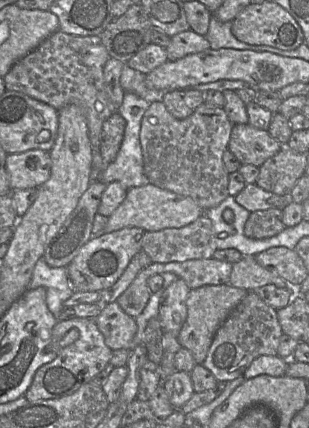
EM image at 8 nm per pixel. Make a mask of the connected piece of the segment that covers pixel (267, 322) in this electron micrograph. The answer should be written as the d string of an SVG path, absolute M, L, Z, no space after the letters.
M249 291L216 332L202 365L218 382L234 380L242 376L257 357L277 355L282 334L277 310L267 305L255 291Z

